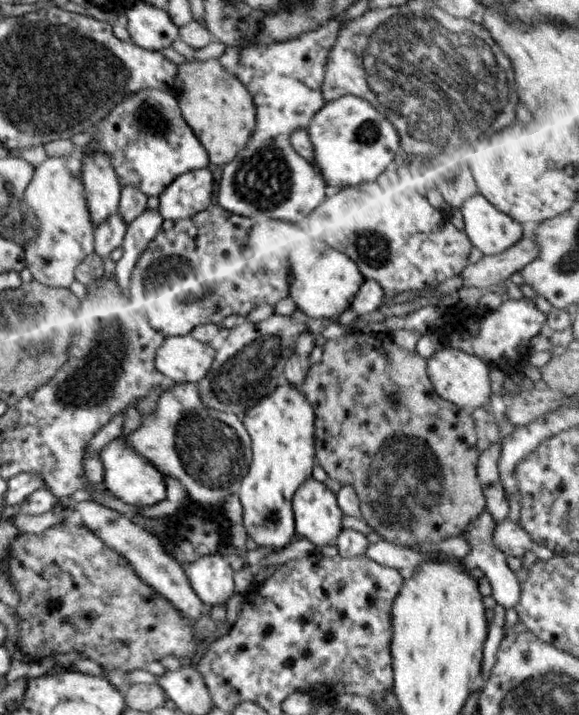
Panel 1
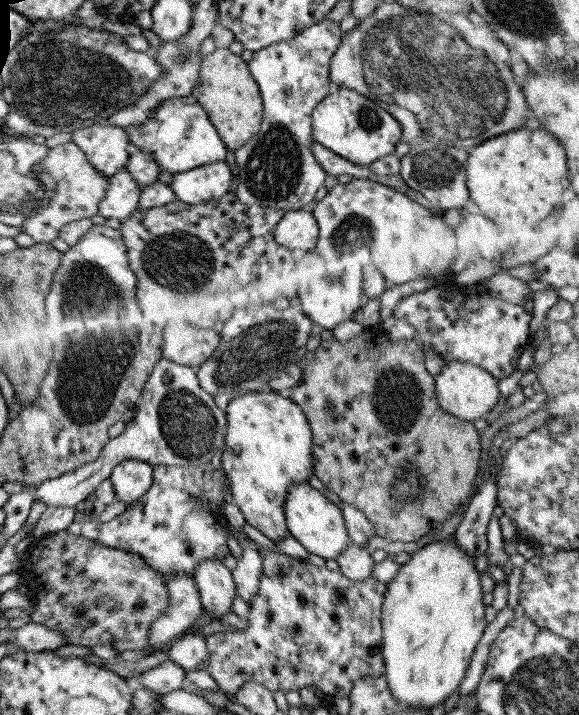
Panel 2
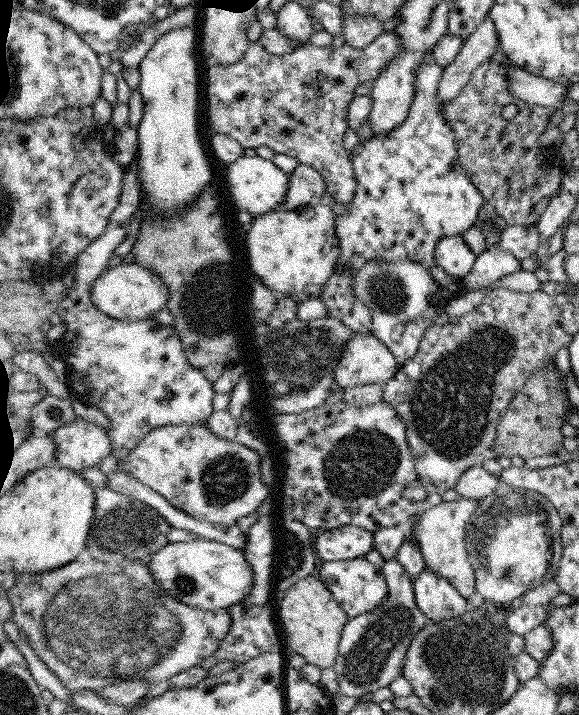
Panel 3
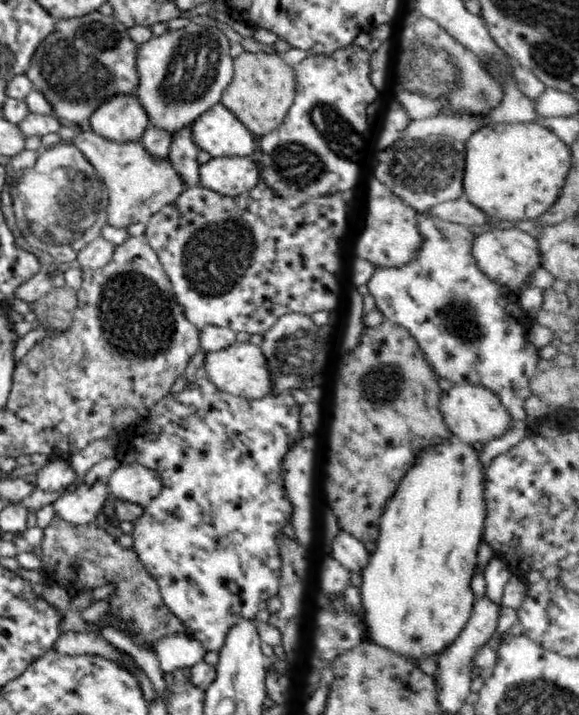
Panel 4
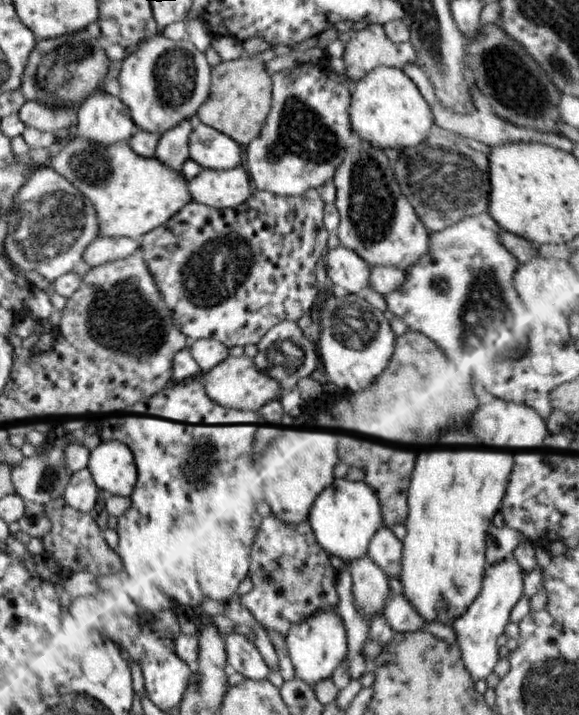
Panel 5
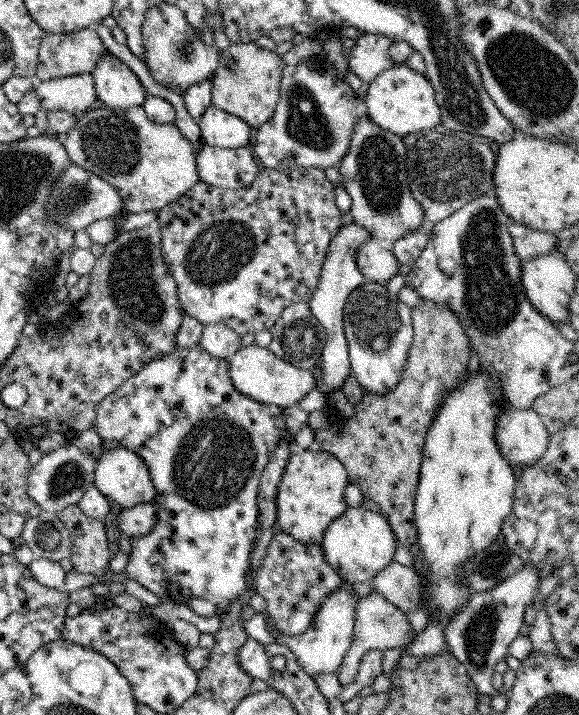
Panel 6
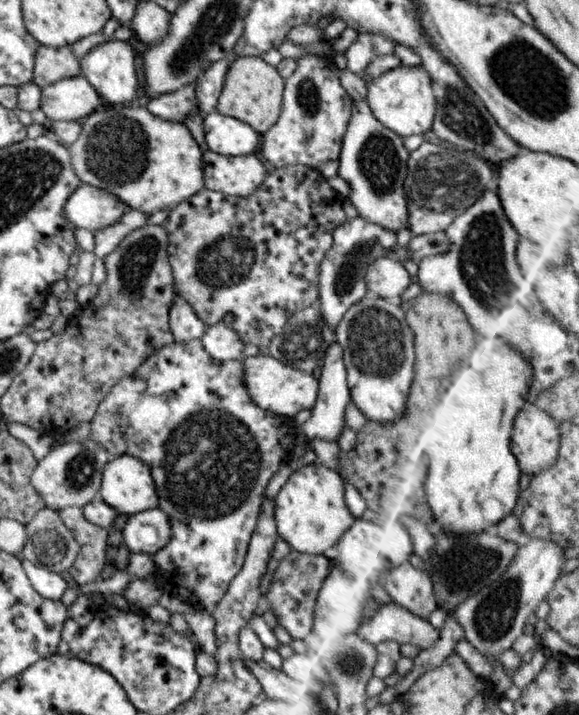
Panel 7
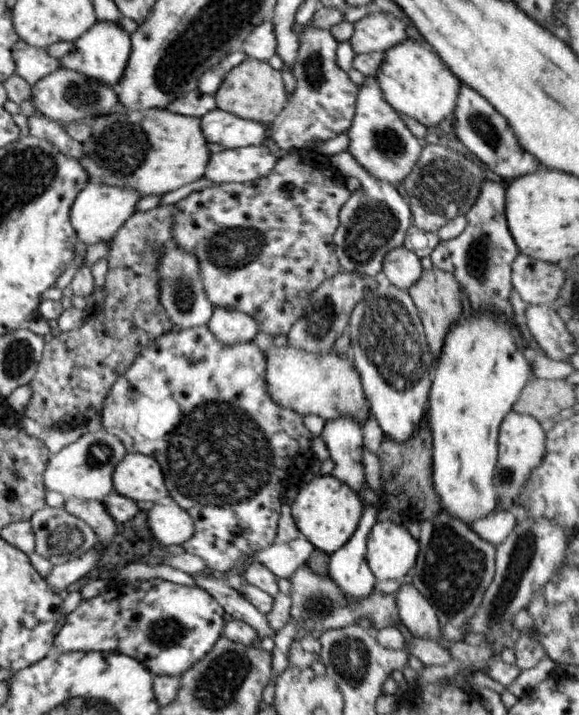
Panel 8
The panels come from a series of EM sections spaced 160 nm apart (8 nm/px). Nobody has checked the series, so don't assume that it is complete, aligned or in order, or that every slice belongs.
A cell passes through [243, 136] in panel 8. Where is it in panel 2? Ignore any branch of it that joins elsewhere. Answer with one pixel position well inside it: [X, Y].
[180, 136]

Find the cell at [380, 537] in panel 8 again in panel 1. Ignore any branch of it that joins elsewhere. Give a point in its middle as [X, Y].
[317, 514]

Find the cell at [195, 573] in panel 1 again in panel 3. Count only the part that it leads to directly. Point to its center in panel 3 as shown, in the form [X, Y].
[423, 15]

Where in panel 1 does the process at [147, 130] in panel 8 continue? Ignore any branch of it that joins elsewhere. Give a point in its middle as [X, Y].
[58, 195]

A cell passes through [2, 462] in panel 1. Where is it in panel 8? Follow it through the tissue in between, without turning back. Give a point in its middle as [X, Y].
[78, 368]

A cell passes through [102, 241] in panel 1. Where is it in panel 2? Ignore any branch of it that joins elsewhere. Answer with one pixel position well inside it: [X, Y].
[123, 195]

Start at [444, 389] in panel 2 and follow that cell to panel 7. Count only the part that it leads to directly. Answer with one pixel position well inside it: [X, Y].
[535, 441]

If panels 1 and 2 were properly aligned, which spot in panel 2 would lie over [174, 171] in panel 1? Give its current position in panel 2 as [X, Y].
[186, 164]

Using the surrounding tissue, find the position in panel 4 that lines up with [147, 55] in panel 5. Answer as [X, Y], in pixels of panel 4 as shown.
[169, 39]

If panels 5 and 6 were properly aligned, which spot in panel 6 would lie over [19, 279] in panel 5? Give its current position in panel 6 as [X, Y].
[34, 252]

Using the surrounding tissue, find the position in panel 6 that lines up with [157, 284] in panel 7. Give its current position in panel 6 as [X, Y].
[161, 277]

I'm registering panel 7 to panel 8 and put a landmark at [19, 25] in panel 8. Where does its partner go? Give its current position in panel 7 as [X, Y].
[28, 27]

